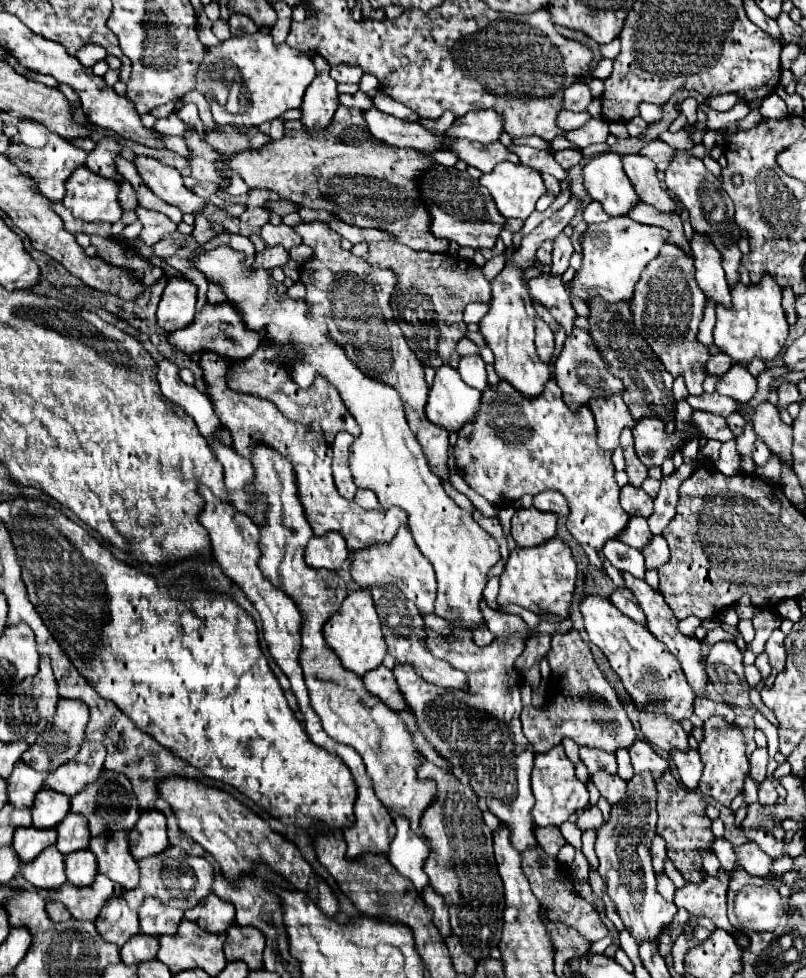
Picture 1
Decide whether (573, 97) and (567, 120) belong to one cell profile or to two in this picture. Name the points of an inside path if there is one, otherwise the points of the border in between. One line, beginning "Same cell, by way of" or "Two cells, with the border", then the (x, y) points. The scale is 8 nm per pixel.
Two cells, with the border (563, 108), (576, 113), (587, 111)

